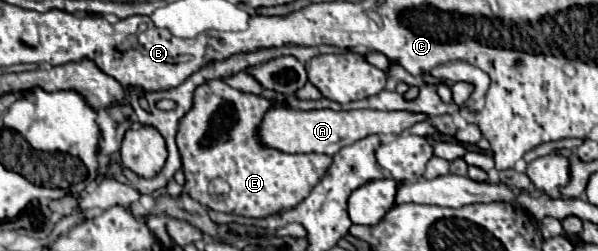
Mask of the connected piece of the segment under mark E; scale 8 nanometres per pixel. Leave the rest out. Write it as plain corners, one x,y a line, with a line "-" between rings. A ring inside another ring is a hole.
210,80
196,88
194,106
182,118
176,136
186,176
186,194
212,210
252,218
266,218
270,214
290,210
302,202
306,194
310,194
330,168
330,156
284,154
262,146
256,138
256,128
268,108
268,100
238,92
222,80
-
214,178
222,178
230,184
228,198
214,200
208,194
208,184

